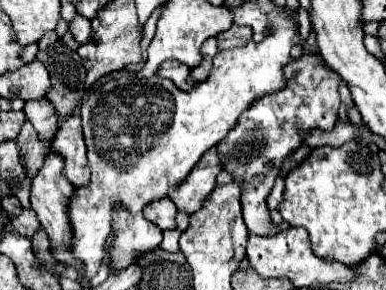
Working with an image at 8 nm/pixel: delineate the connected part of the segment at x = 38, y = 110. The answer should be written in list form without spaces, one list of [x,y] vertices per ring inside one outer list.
[[[48,99],[26,101],[24,115],[34,125],[38,137],[44,139],[44,143],[52,143],[58,131],[58,115],[56,115],[56,109],[48,103]]]

